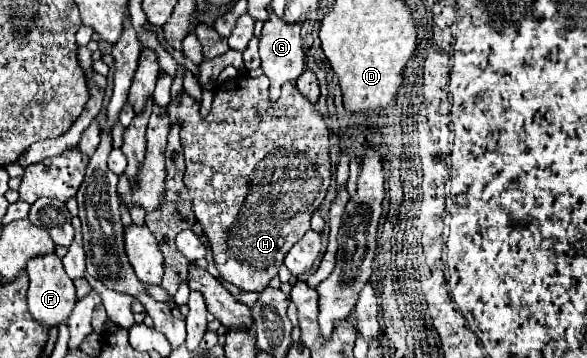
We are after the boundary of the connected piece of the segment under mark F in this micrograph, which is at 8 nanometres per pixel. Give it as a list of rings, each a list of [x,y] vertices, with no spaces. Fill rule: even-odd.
[[[52,252],[52,254],[42,254],[42,256],[34,256],[28,260],[26,264],[26,274],[30,276],[30,288],[28,288],[28,308],[30,314],[44,322],[46,326],[58,326],[60,322],[64,322],[76,304],[76,292],[74,292],[74,284],[68,278],[68,274],[64,272],[62,260]]]

